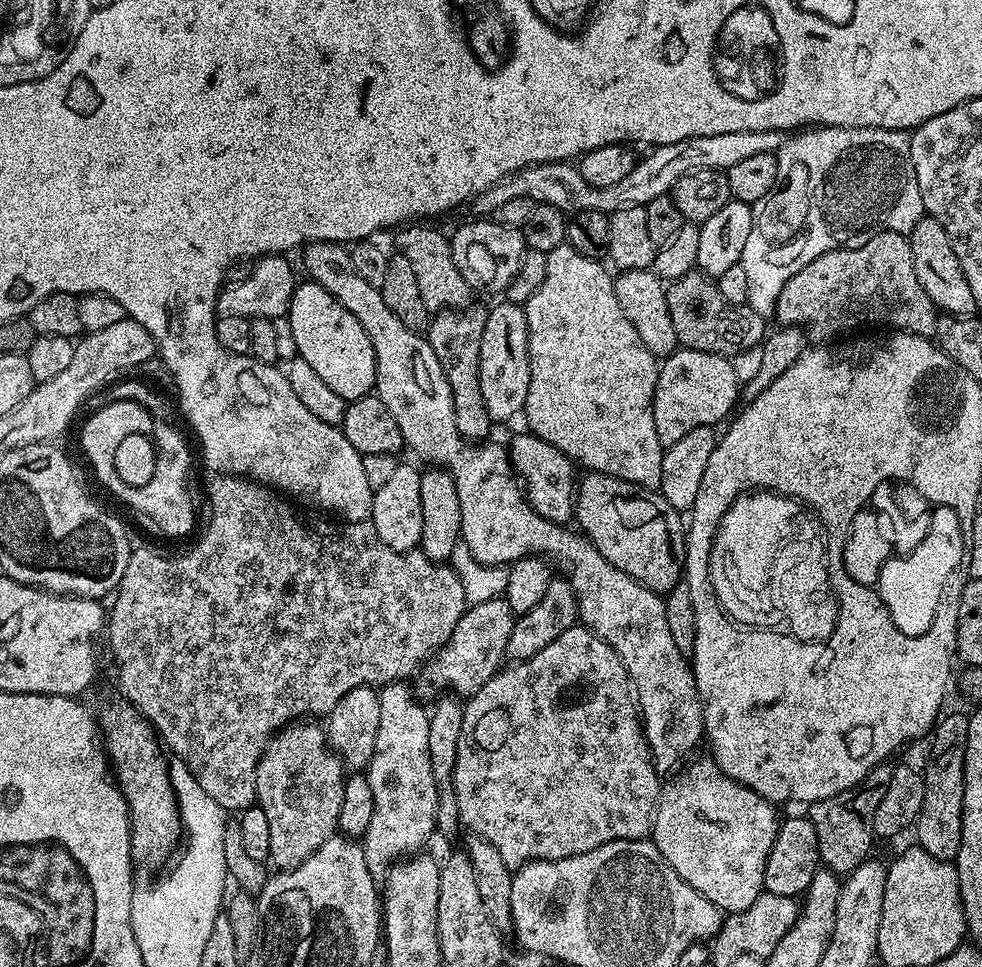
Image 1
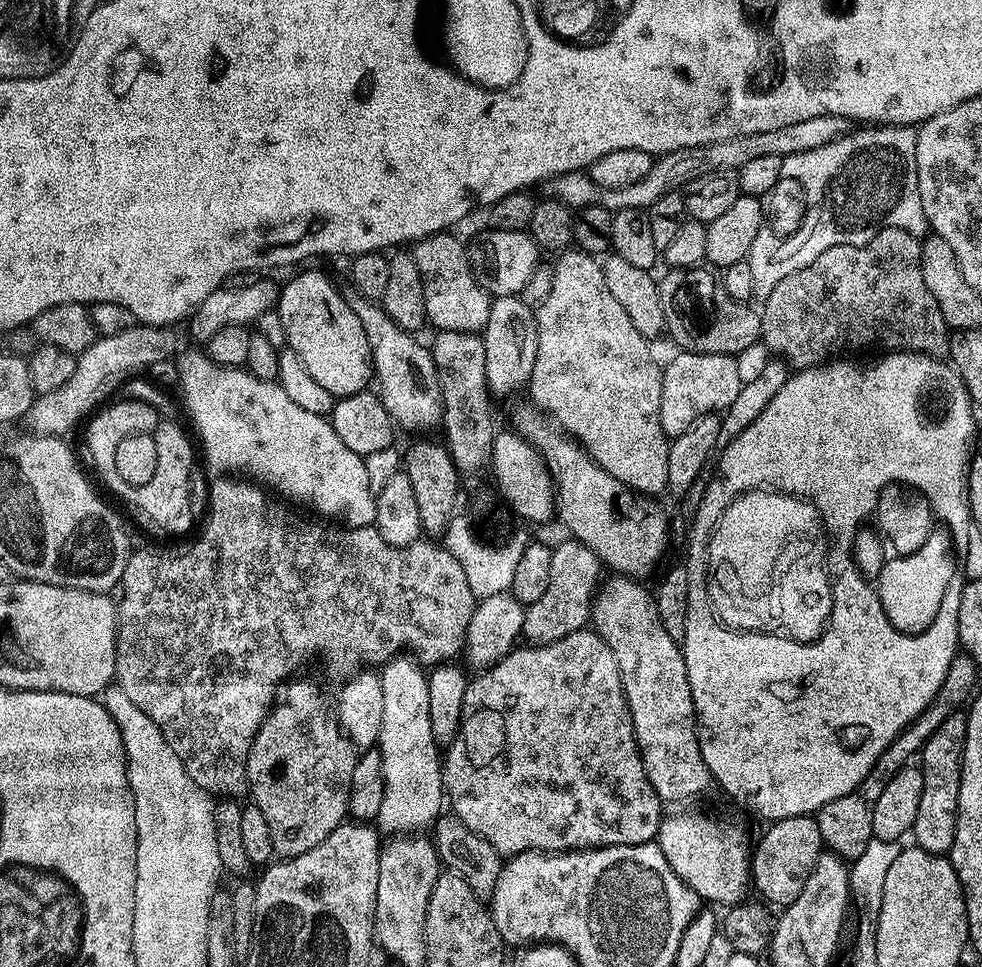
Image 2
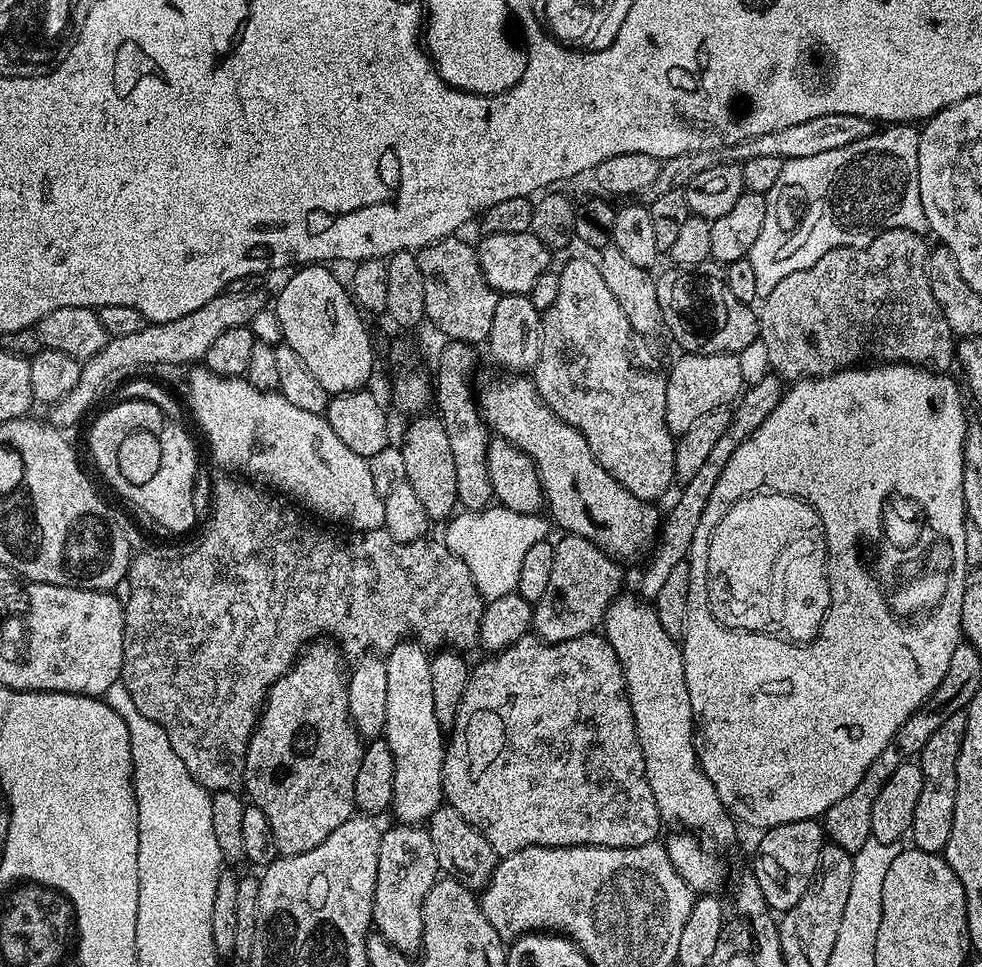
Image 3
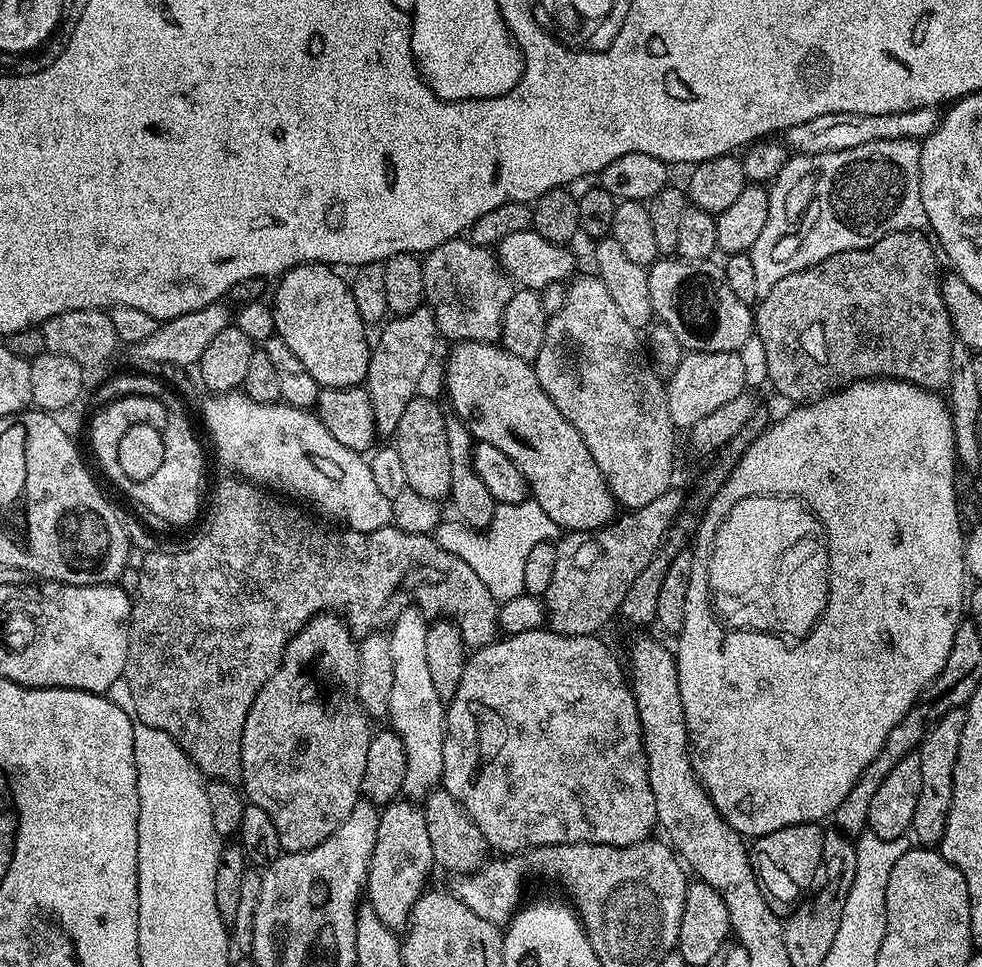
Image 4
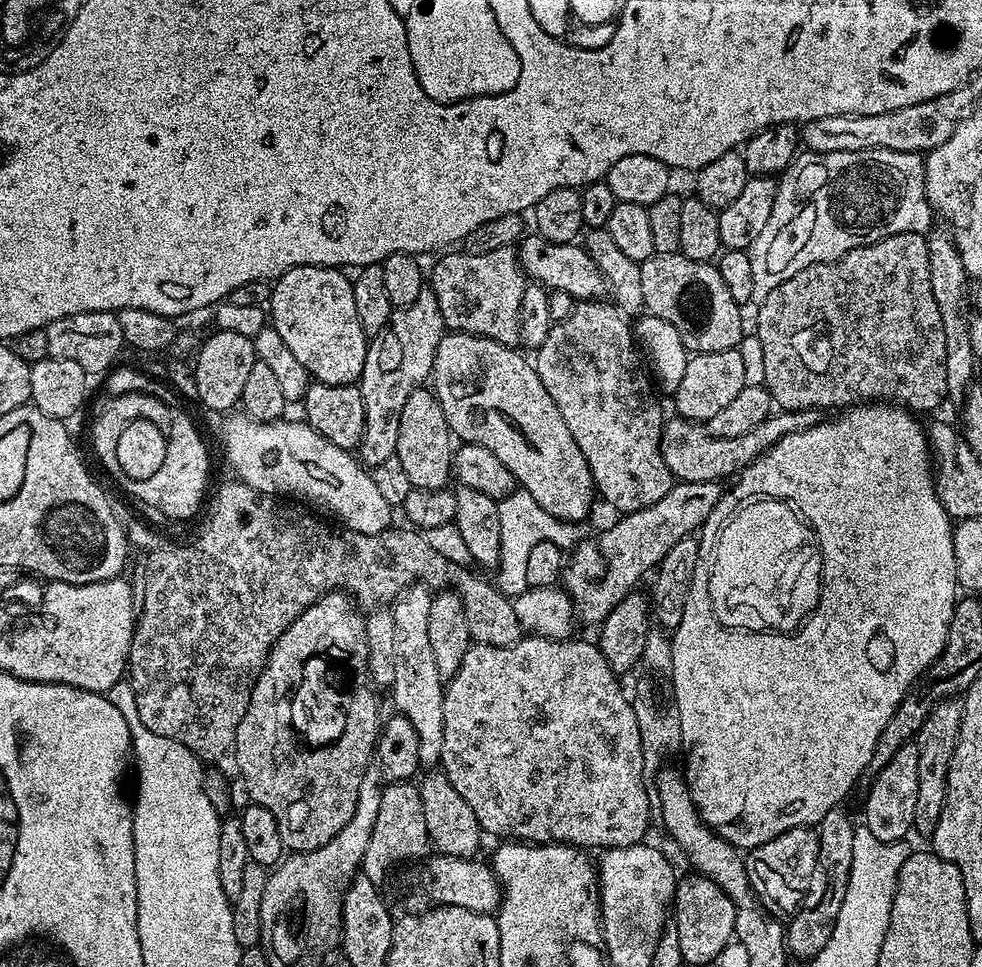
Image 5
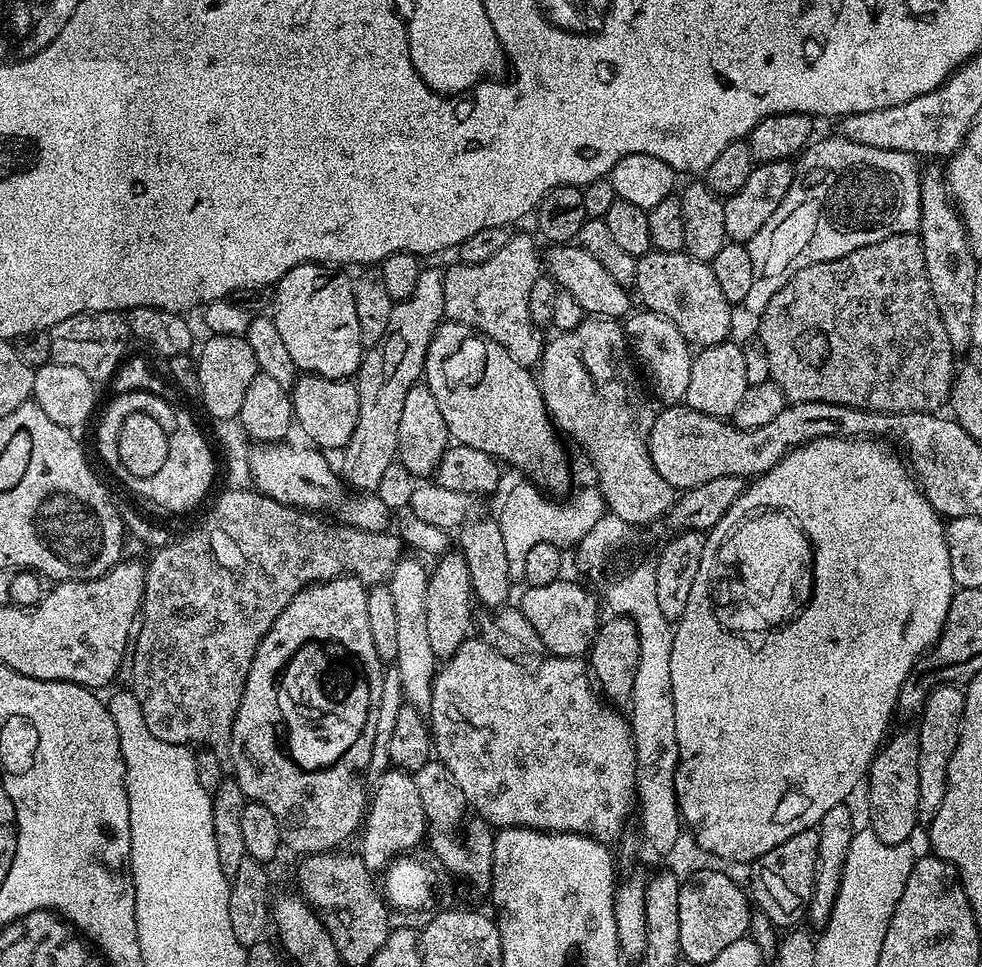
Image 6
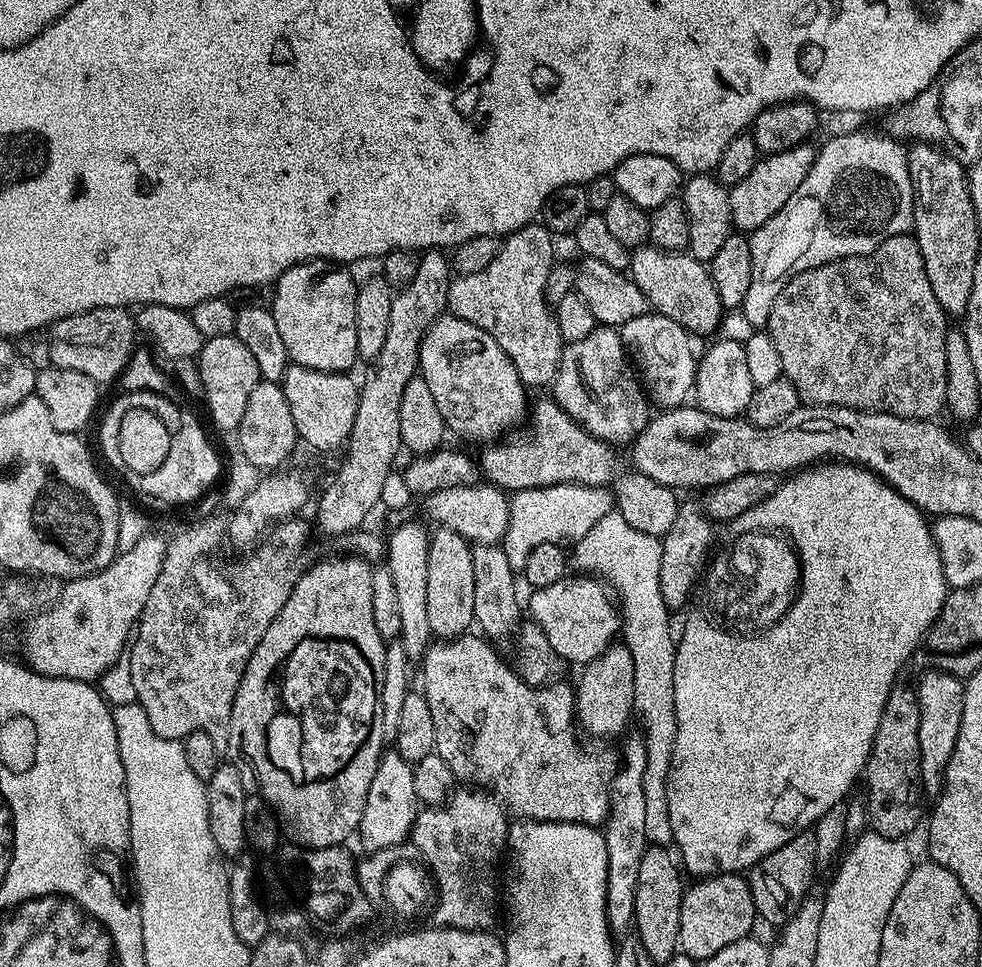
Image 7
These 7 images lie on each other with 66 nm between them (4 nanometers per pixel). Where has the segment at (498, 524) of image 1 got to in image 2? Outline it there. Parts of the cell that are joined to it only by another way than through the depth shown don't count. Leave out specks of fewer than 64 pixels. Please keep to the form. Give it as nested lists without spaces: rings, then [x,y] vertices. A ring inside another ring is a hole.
[[[359,294],[349,295],[347,301],[350,310],[358,314],[362,330],[366,330],[366,342],[370,342],[372,351],[374,384],[377,384],[380,401],[386,406],[393,424],[408,432],[424,432],[435,424],[437,427],[444,415],[444,403],[431,351],[425,345],[423,348],[413,333],[400,328],[377,301],[367,300]],[[619,574],[605,579],[599,585],[592,602],[591,627],[608,643],[614,658],[618,662],[620,677],[624,683],[624,693],[628,709],[632,715],[632,725],[636,735],[636,745],[640,747],[640,757],[646,770],[650,786],[660,795],[661,801],[684,800],[687,796],[696,796],[710,785],[708,767],[698,746],[696,733],[696,711],[690,694],[690,678],[686,674],[686,662],[681,645],[662,626],[658,618],[656,597],[651,591],[643,588],[643,583]]]

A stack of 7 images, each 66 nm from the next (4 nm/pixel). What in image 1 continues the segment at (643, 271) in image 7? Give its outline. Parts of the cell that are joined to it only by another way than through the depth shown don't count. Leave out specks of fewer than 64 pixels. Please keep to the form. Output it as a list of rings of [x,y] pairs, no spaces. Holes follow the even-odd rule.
[[[699,270],[687,272],[667,285],[668,309],[674,321],[677,345],[731,358],[742,350],[757,347],[766,335],[765,317],[747,304],[731,304],[722,298],[718,286]]]

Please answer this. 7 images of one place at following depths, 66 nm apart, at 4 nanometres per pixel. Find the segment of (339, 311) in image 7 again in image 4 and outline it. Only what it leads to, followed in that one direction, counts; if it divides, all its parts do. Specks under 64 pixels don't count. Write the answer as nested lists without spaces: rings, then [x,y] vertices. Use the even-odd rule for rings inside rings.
[[[300,264],[296,268],[290,268],[287,272],[279,277],[280,285],[276,288],[276,297],[270,300],[272,305],[272,313],[274,314],[274,326],[276,327],[276,335],[282,338],[282,342],[286,342],[286,346],[290,346],[290,354],[294,354],[298,358],[298,362],[302,362],[302,366],[306,366],[306,370],[310,370],[314,382],[318,382],[321,388],[355,388],[363,385],[368,379],[368,357],[370,355],[370,336],[366,331],[364,320],[358,314],[358,306],[354,306],[354,294],[350,287],[349,281],[339,276],[335,267],[326,264]]]

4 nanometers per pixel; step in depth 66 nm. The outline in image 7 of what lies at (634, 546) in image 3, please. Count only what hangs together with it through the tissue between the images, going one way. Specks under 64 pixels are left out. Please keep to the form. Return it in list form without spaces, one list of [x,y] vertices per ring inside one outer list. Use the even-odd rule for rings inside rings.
[[[445,314],[428,327],[422,338],[418,372],[430,386],[449,433],[492,442],[525,423],[530,399],[514,362],[506,358],[502,346],[486,330],[462,318]]]

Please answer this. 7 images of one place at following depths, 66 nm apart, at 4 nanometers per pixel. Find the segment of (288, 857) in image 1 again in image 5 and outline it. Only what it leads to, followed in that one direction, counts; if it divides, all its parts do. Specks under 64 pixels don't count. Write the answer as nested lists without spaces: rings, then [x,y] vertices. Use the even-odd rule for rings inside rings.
[[[328,592],[318,602],[314,602],[302,614],[298,614],[298,618],[294,618],[294,622],[290,622],[290,626],[285,630],[278,642],[274,642],[272,653],[269,654],[264,668],[260,672],[260,677],[256,679],[254,690],[250,694],[250,706],[246,706],[246,715],[243,716],[242,722],[238,726],[238,734],[236,735],[236,757],[238,758],[238,776],[244,779],[244,788],[248,791],[247,799],[251,803],[262,806],[266,810],[270,810],[270,814],[274,814],[274,822],[278,822],[278,834],[282,834],[282,842],[285,849],[289,853],[313,852],[322,846],[326,846],[328,842],[344,826],[346,822],[350,822],[350,817],[354,814],[354,806],[358,806],[358,786],[360,779],[364,777],[364,773],[369,771],[370,765],[374,760],[376,750],[376,742],[378,733],[382,727],[382,715],[380,716],[380,708],[376,705],[377,689],[372,683],[372,679],[368,677],[368,651],[366,650],[366,626],[364,625],[365,613],[354,603],[351,596],[342,592]],[[306,694],[310,694],[310,706],[314,708],[324,708],[318,712],[328,712],[328,724],[332,722],[332,728],[328,726],[324,730],[324,734],[328,736],[326,742],[314,742],[310,740],[298,726],[294,720],[294,704],[296,700],[302,702],[306,700]]]

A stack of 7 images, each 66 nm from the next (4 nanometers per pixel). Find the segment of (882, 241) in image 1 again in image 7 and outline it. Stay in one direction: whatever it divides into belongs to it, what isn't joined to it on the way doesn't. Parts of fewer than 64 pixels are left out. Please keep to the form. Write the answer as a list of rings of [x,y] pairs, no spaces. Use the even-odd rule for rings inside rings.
[[[905,234],[886,238],[886,242],[878,245],[873,252],[865,256],[847,256],[829,264],[806,270],[798,274],[774,298],[774,310],[770,310],[770,318],[766,325],[768,336],[778,346],[778,354],[782,358],[782,376],[789,380],[798,390],[801,401],[808,404],[833,404],[839,408],[856,408],[860,412],[881,412],[894,414],[898,418],[911,420],[931,420],[945,411],[946,405],[946,334],[950,327],[949,317],[945,316],[942,306],[938,306],[938,298],[934,298],[934,290],[930,286],[930,278],[926,278],[926,266],[922,262],[922,250],[918,246],[915,235]]]

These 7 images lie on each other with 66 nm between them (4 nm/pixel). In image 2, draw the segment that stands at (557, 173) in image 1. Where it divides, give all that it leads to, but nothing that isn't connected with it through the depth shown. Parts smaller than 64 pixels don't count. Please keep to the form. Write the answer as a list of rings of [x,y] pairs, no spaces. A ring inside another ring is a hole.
[[[841,116],[806,118],[806,122],[794,122],[791,126],[782,126],[778,130],[765,130],[762,134],[742,134],[726,142],[710,142],[693,148],[666,152],[663,156],[653,159],[650,170],[646,170],[646,176],[638,182],[630,182],[630,186],[621,188],[598,186],[598,182],[594,182],[591,175],[584,170],[558,174],[547,181],[547,195],[573,210],[590,206],[602,206],[611,213],[621,212],[627,208],[646,210],[654,202],[658,202],[662,194],[670,194],[683,189],[685,184],[699,176],[705,176],[711,172],[732,174],[754,158],[770,158],[771,156],[783,158],[806,150],[816,150],[818,146],[829,144],[839,136],[847,136],[849,131],[850,122]]]

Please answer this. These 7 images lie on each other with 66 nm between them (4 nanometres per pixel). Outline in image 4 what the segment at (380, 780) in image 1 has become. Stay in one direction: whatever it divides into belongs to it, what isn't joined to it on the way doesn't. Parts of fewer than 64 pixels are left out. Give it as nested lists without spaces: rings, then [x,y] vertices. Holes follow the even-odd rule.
[[[404,608],[402,614],[390,626],[387,633],[390,642],[390,658],[394,658],[394,687],[390,690],[390,706],[387,719],[392,731],[402,738],[402,746],[406,746],[406,776],[404,778],[403,795],[413,802],[423,801],[429,792],[441,783],[444,774],[444,729],[446,727],[446,704],[438,698],[430,679],[430,669],[426,662],[426,630],[429,621],[419,608]]]

